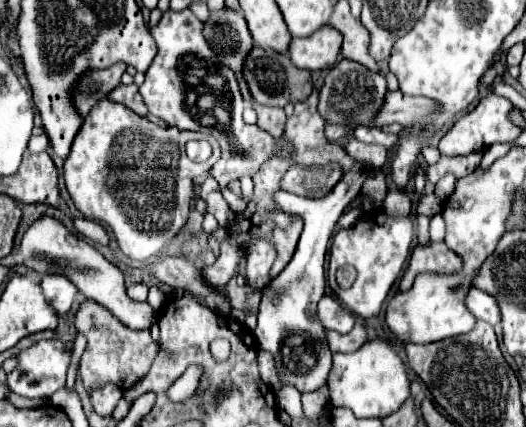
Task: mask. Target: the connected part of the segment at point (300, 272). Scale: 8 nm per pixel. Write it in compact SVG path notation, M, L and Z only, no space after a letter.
M357 162L343 174L339 184L323 198L301 198L289 192L277 192L277 204L303 218L305 228L299 238L293 260L287 268L261 290L261 304L257 314L255 340L261 350L273 354L279 376L285 384L293 384L299 392L313 392L327 384L331 372L331 350L327 344L327 330L317 320L317 302L325 296L325 252L333 228L351 200L361 192L363 182L373 170L371 162Z

